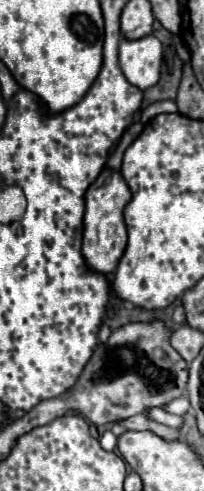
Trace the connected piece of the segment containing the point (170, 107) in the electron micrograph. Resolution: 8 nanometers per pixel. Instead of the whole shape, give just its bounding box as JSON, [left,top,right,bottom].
[140,101,178,123]

